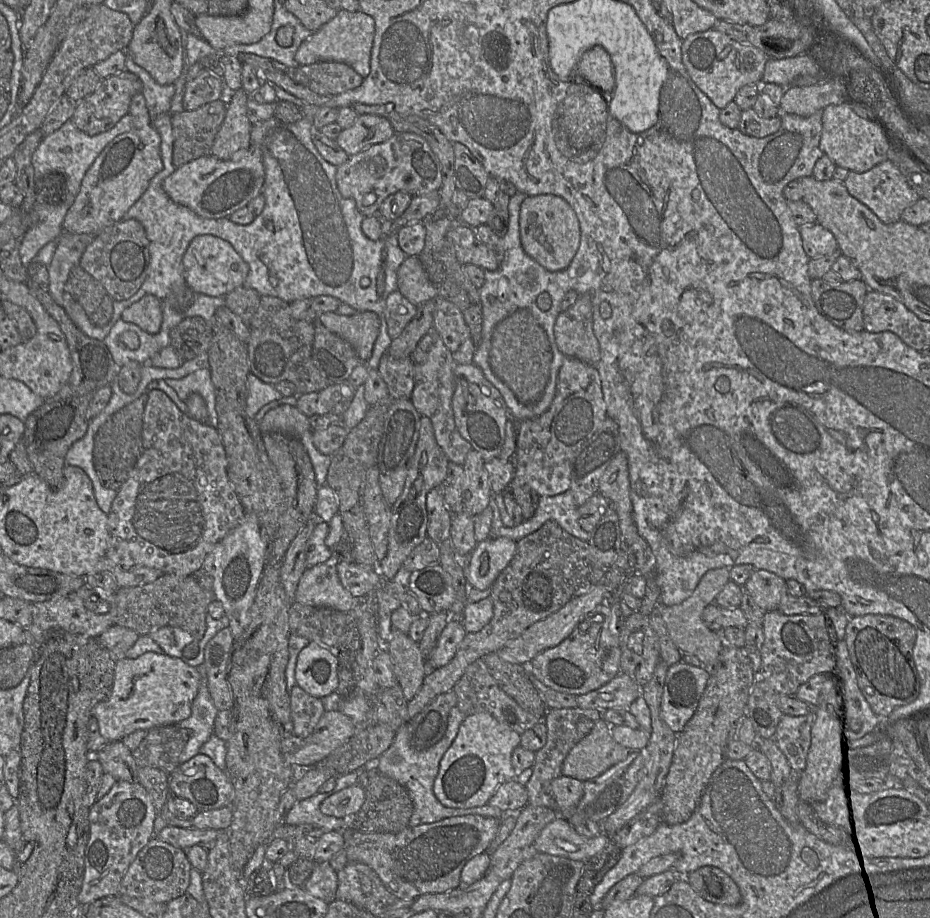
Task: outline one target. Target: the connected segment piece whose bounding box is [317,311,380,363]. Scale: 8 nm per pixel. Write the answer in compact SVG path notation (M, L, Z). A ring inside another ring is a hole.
M357 311L351 316L326 312L318 315L317 320L328 330L348 341L362 362L369 361L380 331L380 318L375 312Z

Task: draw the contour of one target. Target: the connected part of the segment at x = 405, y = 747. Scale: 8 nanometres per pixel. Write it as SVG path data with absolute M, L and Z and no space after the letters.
M454 706L450 710L447 728L443 737L436 744L425 750L417 750L412 746L412 720L405 721L397 730L390 747L374 763L372 763L372 766L377 768L378 773L396 780L410 792L414 800L414 812L409 821L409 828L438 822L442 819L456 816L477 814L502 820L506 815L503 811L488 803L473 808L450 808L441 804L435 797L433 787L439 771L440 761L456 738L459 727L465 717L465 714L459 710L458 706Z

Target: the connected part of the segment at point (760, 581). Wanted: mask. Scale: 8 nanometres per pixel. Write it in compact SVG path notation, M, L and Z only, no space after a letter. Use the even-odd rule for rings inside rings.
M755 569L742 587L765 612L777 610L782 598L789 595L786 581L768 570Z

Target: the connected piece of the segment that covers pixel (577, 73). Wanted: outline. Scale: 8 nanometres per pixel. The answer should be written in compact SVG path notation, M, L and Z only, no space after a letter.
M600 45L586 50L575 67L571 81L600 92L609 104L615 88L615 79L614 67L608 52Z

